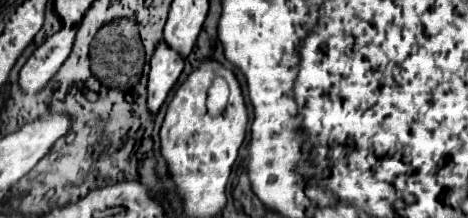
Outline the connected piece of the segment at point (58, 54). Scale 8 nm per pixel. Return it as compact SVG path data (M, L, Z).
M65 26L51 38L47 38L25 62L21 68L21 88L25 92L37 92L41 90L59 70L59 66L67 60L71 54L73 42L75 42L77 26Z

